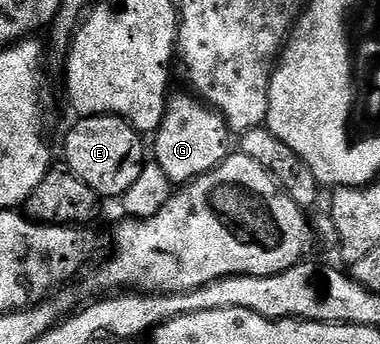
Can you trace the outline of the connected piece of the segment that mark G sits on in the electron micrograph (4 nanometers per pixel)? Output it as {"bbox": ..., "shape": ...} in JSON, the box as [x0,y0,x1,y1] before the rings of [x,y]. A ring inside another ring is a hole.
{"bbox":[150,92,234,187],"shape":[[[173,92],[169,96],[164,118],[154,134],[156,142],[150,145],[151,156],[152,153],[156,156],[153,157],[154,163],[162,167],[162,172],[166,174],[166,179],[170,179],[173,187],[188,185],[194,179],[206,175],[206,171],[214,171],[218,163],[228,158],[228,140],[234,137],[219,109],[185,93]]]}

